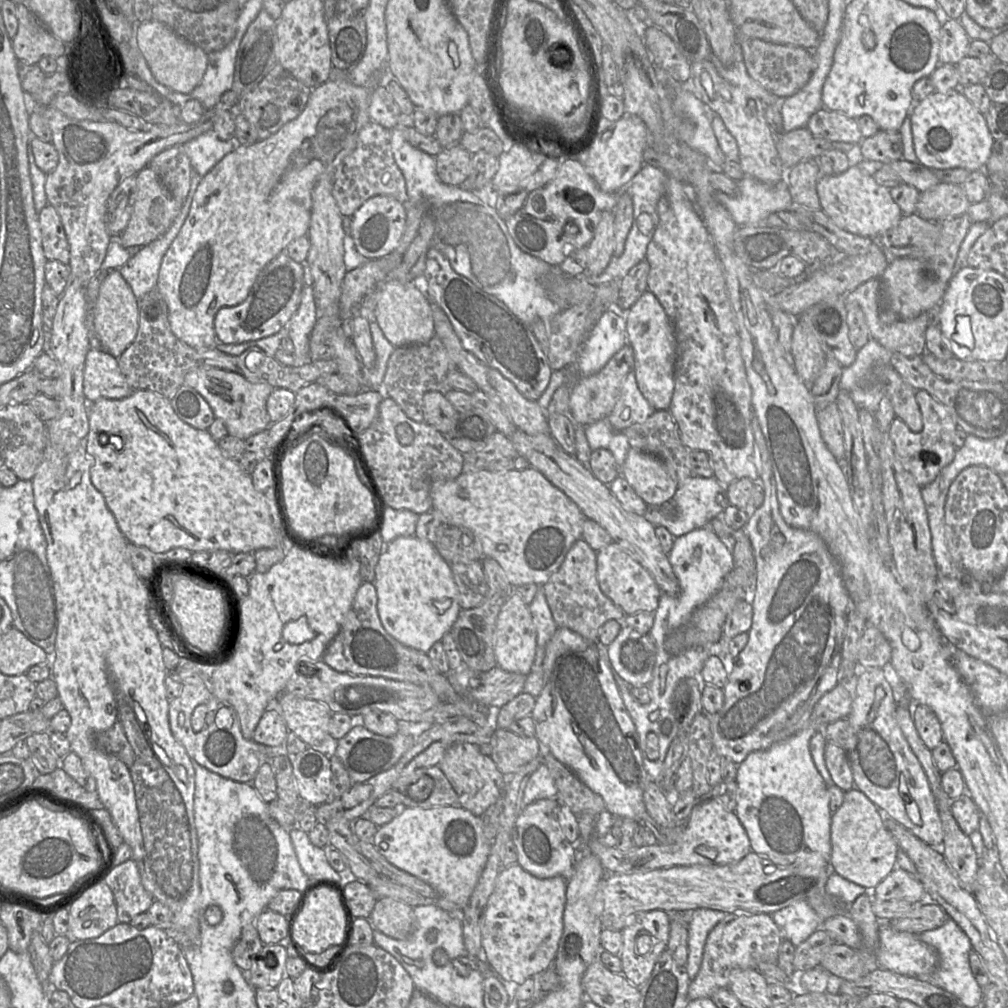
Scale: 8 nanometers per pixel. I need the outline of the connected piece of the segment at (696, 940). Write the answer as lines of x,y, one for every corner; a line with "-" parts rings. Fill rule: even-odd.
708,908
695,909
691,913
688,925
688,959
686,964
690,980
696,977
700,969
708,934
727,914

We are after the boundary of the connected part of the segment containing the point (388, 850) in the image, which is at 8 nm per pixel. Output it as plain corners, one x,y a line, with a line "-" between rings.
440,806
429,809
423,809
419,807
402,807
399,810
398,815
394,819
392,819
392,821
385,824
384,826
378,827
377,832
375,833
372,839
372,843
379,851
379,853
382,854
387,859
387,861
390,862
392,865
413,876
422,879
423,881
431,885
438,894
437,898
431,898
435,899
436,906
452,913
458,913
459,916
459,911
466,905
479,881
479,878
486,865
490,853
492,841
489,841
484,835
481,816
475,816
470,811
460,806

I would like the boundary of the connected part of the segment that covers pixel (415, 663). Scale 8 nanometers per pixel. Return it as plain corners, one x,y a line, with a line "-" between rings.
373,582
362,583
358,588
341,629
327,647
322,661
341,673
384,677
430,688
442,703
456,703
461,699
475,701
468,695
458,694
447,675
433,666
427,653
409,648
387,633
378,615
377,592

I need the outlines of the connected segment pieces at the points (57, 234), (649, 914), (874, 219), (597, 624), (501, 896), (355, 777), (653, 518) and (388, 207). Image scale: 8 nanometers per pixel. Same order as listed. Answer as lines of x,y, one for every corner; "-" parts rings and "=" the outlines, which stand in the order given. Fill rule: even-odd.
48,204
38,215
45,257
68,265
70,262
69,243
58,212
=
652,910
638,914
622,930
623,945
620,952
622,974
634,986
640,988
650,977
660,955
667,949
671,914
=
858,165
851,166
840,175
821,176
817,182
816,189
821,210
836,224
836,226
852,234
874,237
877,234
891,229
904,216
900,207
891,197
891,188
877,184
873,176
867,172
863,172
=
577,540
567,552
559,569
542,585
552,617
558,627
568,628
583,638
597,642
599,630
609,620
623,622
625,613
599,587
597,552
583,540
=
518,863
501,868
482,917
481,937
482,957
504,980
520,985
528,978
538,977
553,965
563,934
568,881
561,876
537,878
=
356,725
343,738
338,740
335,755
341,760
354,783
365,782
371,777
388,770
414,745
416,738
398,732
393,736
382,736
=
692,475
686,481
679,484
678,489
674,494
673,498
670,500
670,502
665,503
659,507
649,507
643,516
646,520
654,524
655,526
663,526
667,528
673,536
679,537
695,529
708,526
713,519
717,518
718,516
721,516
723,508
728,505
726,499
723,500
721,498
722,490
723,485
714,476
705,478
701,476
-
670,503
675,507
674,513
669,513
663,509
=
376,195
367,199
352,215
351,236
356,250
366,259
379,259
394,252
405,225
405,208
391,196

